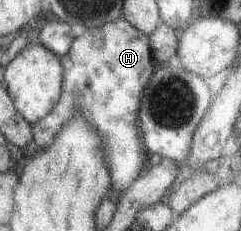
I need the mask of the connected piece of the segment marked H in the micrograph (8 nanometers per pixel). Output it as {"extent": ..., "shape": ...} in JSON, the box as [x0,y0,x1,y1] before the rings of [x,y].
{"extent":[32,17,157,196],"shape":[[[122,17],[115,19],[111,23],[105,23],[101,27],[89,27],[82,36],[76,37],[69,48],[69,51],[60,57],[63,66],[63,83],[59,101],[55,103],[55,107],[51,113],[37,121],[32,125],[33,146],[36,148],[45,147],[53,141],[53,137],[57,135],[57,131],[63,127],[63,123],[67,119],[73,117],[73,113],[81,113],[83,119],[97,131],[103,135],[103,151],[107,151],[107,163],[111,165],[109,169],[113,169],[111,176],[111,193],[115,196],[121,193],[122,186],[132,179],[133,173],[143,167],[145,156],[149,156],[145,152],[141,134],[137,127],[137,113],[141,107],[141,98],[143,90],[148,86],[151,75],[157,68],[147,35],[137,31],[135,27],[129,25]]]}

